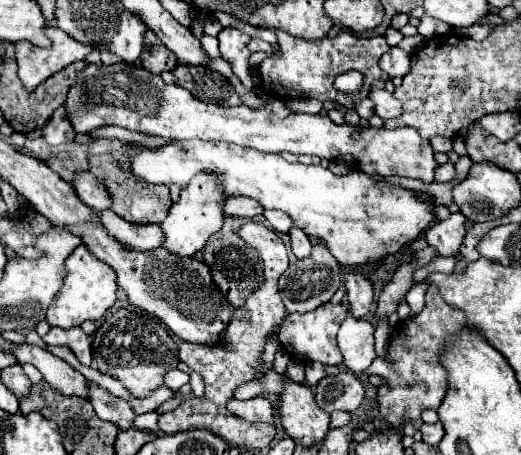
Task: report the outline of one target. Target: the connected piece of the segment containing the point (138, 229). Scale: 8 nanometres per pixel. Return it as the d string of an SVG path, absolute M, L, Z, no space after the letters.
M111 210L99 212L101 224L109 232L111 238L115 238L119 244L123 244L127 250L153 250L161 246L161 228L159 224L133 224L125 222Z

